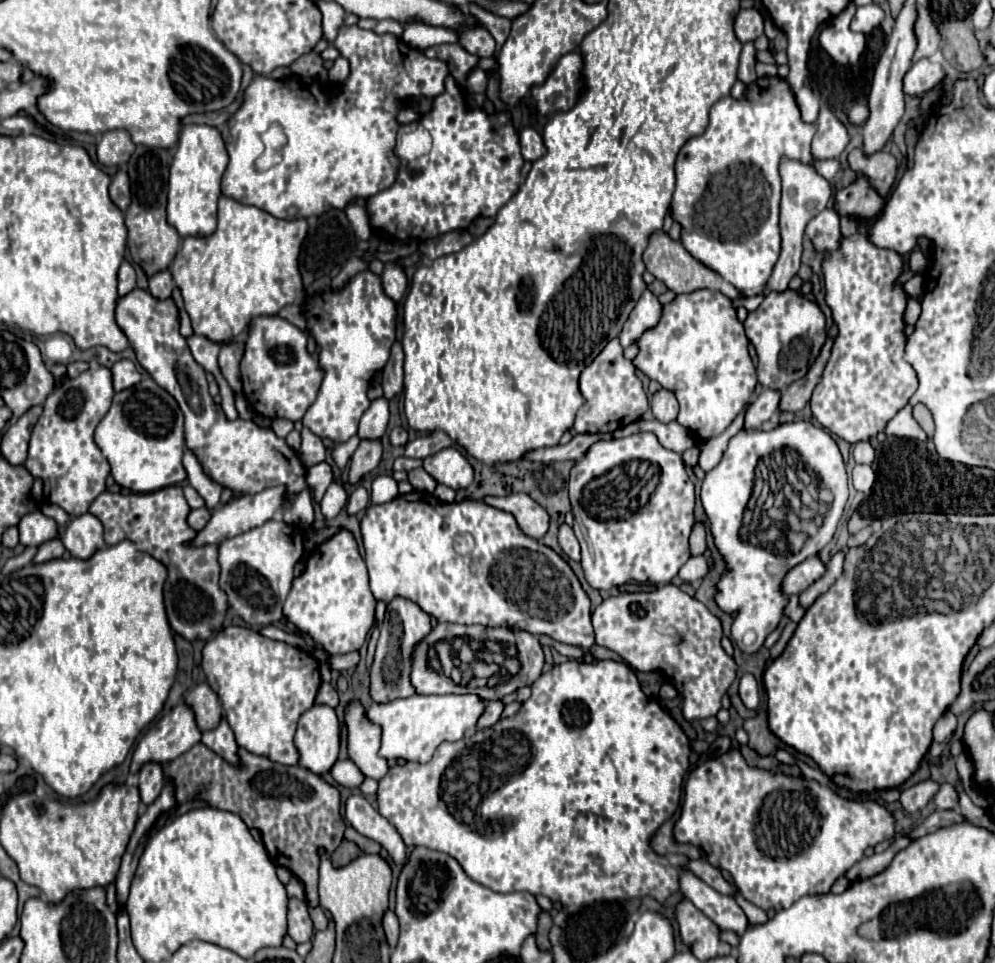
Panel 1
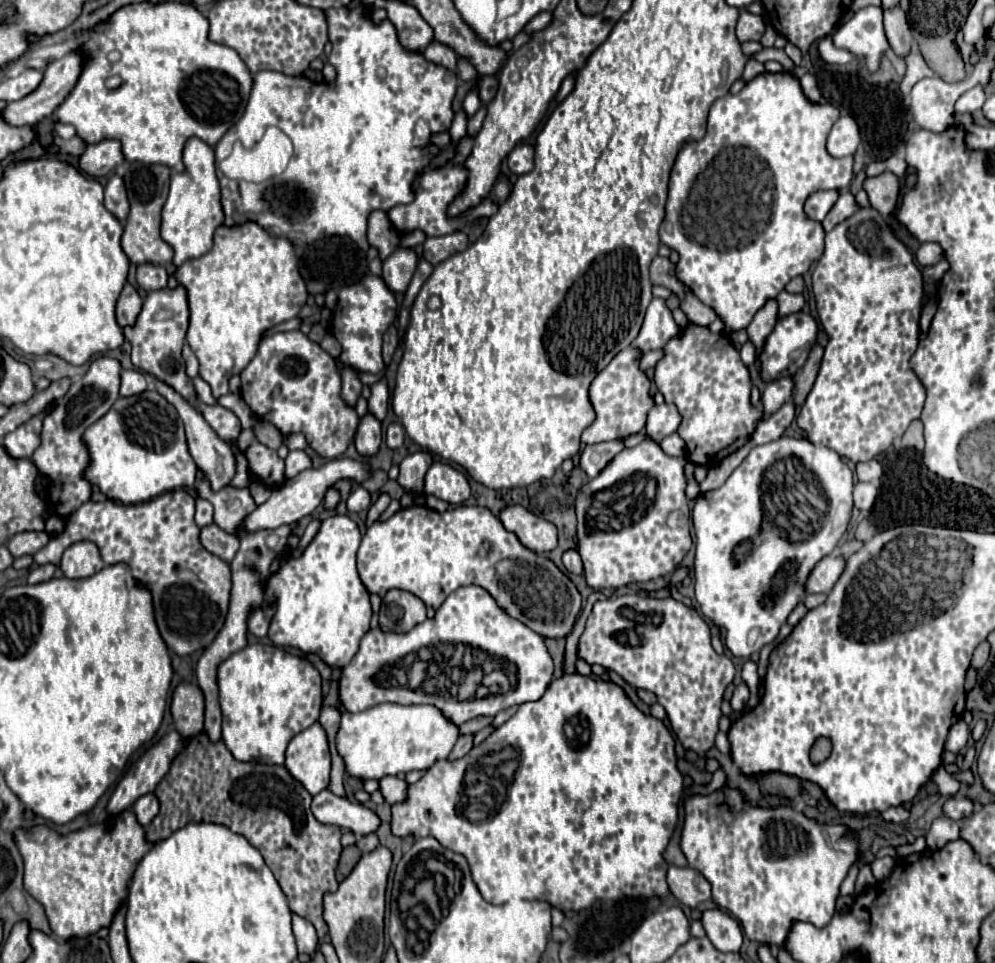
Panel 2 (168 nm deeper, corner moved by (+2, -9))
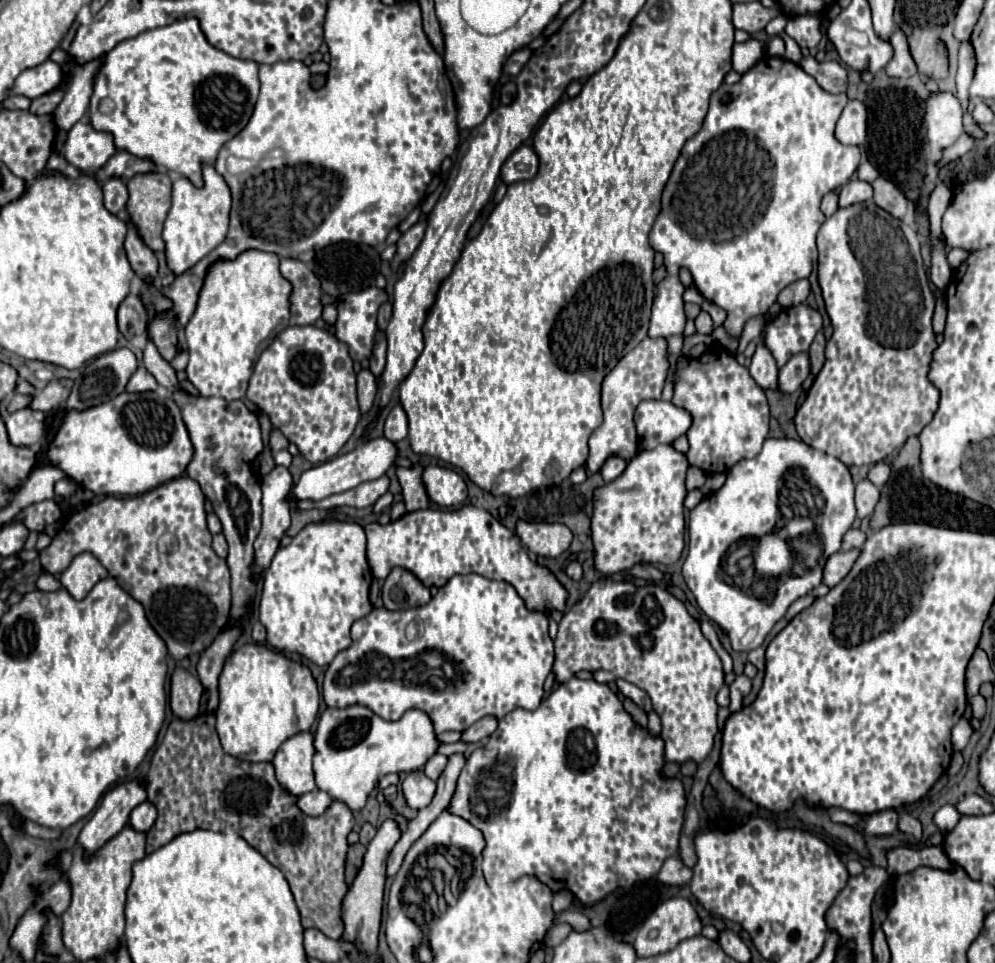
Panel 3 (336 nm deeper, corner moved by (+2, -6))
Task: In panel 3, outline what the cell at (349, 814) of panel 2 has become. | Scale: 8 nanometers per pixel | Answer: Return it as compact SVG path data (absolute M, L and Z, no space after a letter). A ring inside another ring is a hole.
M312 790L308 794L302 794L298 798L298 804L300 804L300 810L308 816L322 816L330 808L332 798L324 790Z

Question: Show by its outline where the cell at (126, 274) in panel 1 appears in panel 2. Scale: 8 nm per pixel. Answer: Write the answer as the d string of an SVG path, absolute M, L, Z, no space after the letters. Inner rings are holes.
M126 283L124 289L122 289L122 293L120 293L120 299L116 303L116 319L118 319L118 325L120 327L134 325L140 309L142 309L142 299L140 299L138 291L130 283Z

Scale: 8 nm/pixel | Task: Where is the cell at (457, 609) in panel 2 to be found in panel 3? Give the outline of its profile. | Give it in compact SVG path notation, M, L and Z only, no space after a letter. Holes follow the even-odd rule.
M480 574L454 576L438 594L420 608L390 612L386 608L372 610L364 620L352 626L352 646L340 652L326 670L324 700L330 708L346 708L350 704L364 704L384 720L398 720L406 710L420 708L428 712L436 732L466 730L484 716L502 718L516 708L536 710L544 696L544 680L554 664L554 644L548 636L548 616L530 612L524 600L516 594L512 584L488 580ZM424 650L440 650L460 664L462 674L446 690L426 686L426 676L406 674L404 664Z

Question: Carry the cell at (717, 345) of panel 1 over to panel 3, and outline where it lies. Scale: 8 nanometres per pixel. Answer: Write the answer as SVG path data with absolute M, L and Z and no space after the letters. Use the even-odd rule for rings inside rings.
M712 344L700 358L688 358L680 356L676 362L676 372L674 372L674 396L672 404L688 410L692 414L692 426L686 432L690 450L688 450L688 462L692 466L702 468L706 474L714 472L728 472L736 460L742 458L752 458L760 452L762 442L768 436L768 422L770 422L770 408L768 400L764 396L764 390L754 382L746 366L740 366L736 358L722 346L722 344Z

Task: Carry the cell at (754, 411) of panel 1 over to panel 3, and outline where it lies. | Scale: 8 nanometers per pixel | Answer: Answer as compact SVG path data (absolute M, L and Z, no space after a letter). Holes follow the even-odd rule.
M796 354L792 356L778 372L778 390L784 394L792 394L794 390L800 388L800 384L806 380L810 374L810 364L808 364L808 354Z

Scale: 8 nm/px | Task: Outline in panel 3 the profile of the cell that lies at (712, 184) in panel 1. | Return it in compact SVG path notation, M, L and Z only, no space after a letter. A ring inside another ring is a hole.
M764 56L754 68L750 68L742 78L740 82L728 86L728 84L722 84L710 98L710 110L708 110L708 116L704 120L704 126L702 130L690 138L684 148L682 148L682 154L680 158L676 160L676 166L670 174L670 180L664 188L664 194L662 194L662 210L654 222L654 228L650 232L650 246L656 250L656 252L662 252L664 254L664 264L668 268L668 276L660 282L657 286L656 300L652 304L652 320L650 320L650 326L648 328L648 336L650 338L670 338L670 336L676 336L676 334L682 334L684 332L684 324L686 324L686 315L684 312L683 293L685 286L679 279L680 266L688 268L692 278L694 278L694 284L698 284L698 292L714 302L716 306L720 306L722 310L726 310L726 320L734 320L734 338L740 340L742 338L742 330L744 330L744 324L750 320L750 318L756 318L760 314L766 314L768 308L776 302L778 294L794 280L800 280L800 278L808 278L810 272L812 272L812 264L818 256L818 250L816 250L816 234L818 234L818 228L822 226L822 222L826 220L826 216L820 212L820 200L826 192L830 190L838 190L840 186L844 186L852 174L856 172L858 164L860 164L860 150L856 146L844 146L840 144L836 138L834 138L834 126L836 126L836 120L842 112L842 108L846 106L848 98L846 94L830 94L826 90L822 90L818 86L818 82L808 76L798 64L786 60L786 58L774 58L774 56ZM724 96L732 96L732 100L728 104L722 102Z

